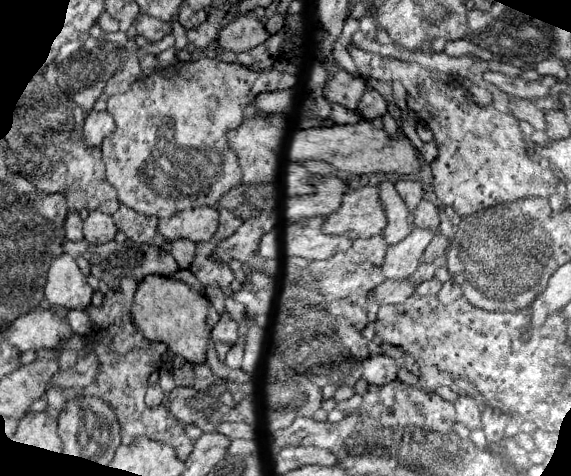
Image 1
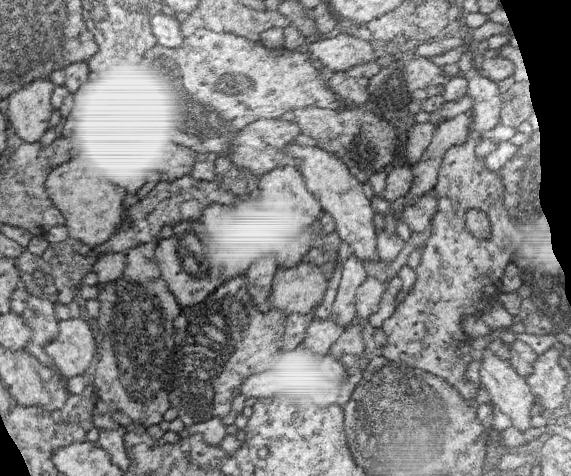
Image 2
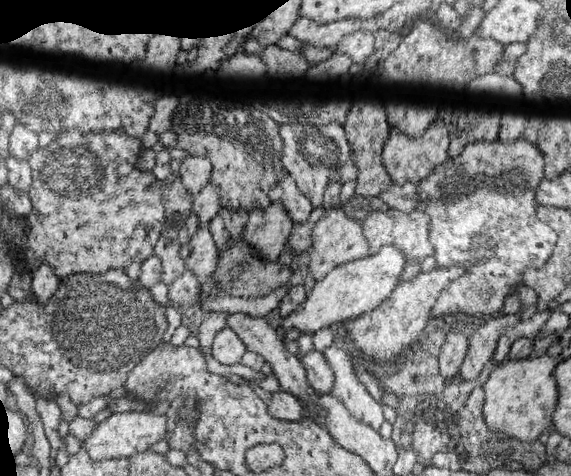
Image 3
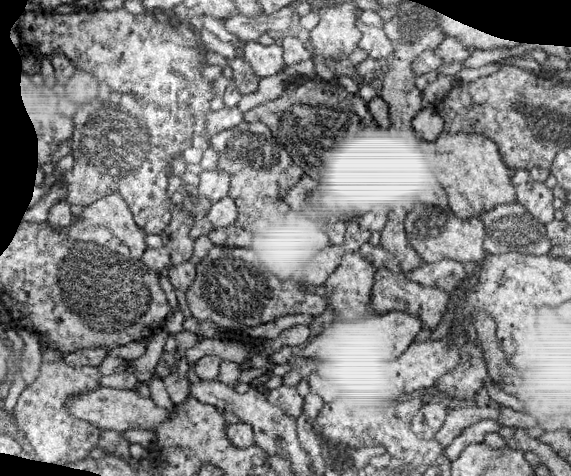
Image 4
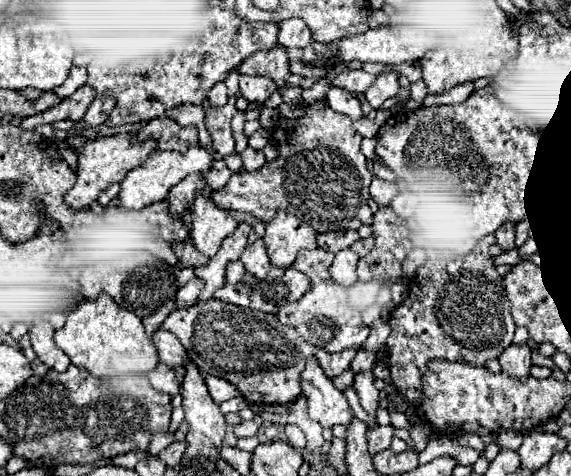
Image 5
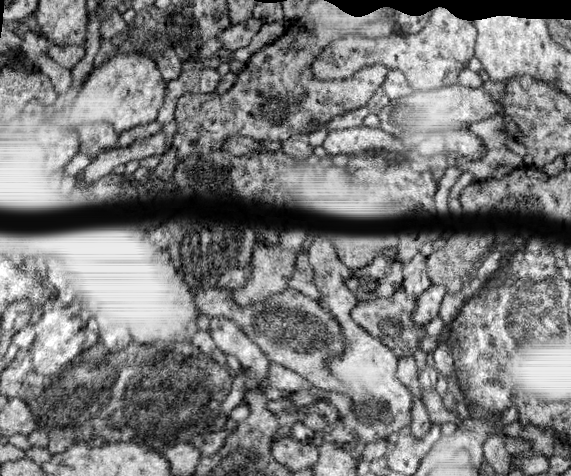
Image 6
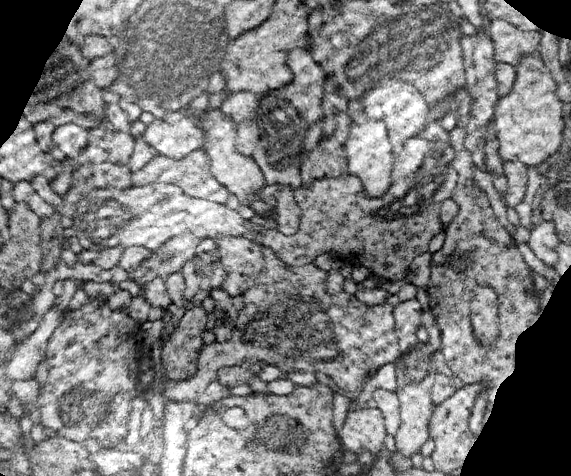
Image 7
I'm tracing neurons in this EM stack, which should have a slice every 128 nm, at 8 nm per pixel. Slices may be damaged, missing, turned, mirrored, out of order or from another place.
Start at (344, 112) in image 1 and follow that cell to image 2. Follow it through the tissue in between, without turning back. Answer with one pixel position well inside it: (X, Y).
(376, 182)

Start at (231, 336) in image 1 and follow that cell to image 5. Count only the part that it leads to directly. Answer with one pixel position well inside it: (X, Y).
(220, 390)

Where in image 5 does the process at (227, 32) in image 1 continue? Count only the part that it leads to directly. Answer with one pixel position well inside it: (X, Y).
(75, 108)

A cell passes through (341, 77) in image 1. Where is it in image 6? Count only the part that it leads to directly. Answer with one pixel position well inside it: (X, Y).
(352, 141)

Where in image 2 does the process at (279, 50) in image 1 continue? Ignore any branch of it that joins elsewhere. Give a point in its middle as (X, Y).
(391, 87)

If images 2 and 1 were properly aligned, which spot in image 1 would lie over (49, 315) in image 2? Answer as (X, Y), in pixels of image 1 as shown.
(219, 422)

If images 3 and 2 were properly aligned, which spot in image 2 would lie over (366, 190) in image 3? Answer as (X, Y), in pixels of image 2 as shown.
(209, 188)

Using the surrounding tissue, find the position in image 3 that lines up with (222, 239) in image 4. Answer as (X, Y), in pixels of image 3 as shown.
(217, 218)

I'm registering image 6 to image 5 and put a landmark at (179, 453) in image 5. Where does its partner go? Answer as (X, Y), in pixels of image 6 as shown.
(223, 437)

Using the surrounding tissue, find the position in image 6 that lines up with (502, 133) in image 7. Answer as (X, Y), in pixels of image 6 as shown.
(143, 118)

